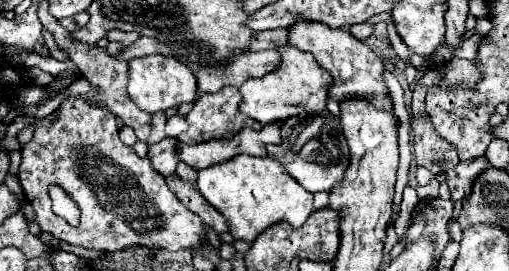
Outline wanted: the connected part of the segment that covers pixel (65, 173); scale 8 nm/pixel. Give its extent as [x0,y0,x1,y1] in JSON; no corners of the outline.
[18,96,204,252]

